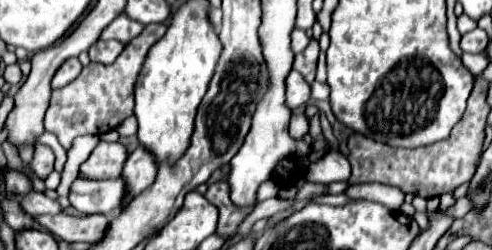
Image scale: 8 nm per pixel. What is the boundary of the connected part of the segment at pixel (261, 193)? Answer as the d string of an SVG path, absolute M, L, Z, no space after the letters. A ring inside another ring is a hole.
M265 181L263 185L259 185L259 189L257 189L257 203L261 203L261 201L265 201L265 199L269 199L269 197L277 197L277 193L279 193L279 187L275 185L275 181Z

